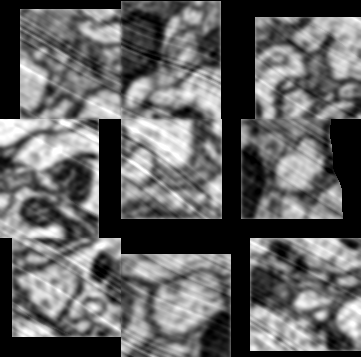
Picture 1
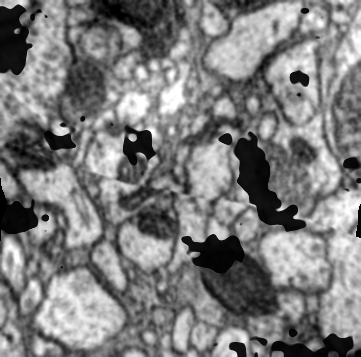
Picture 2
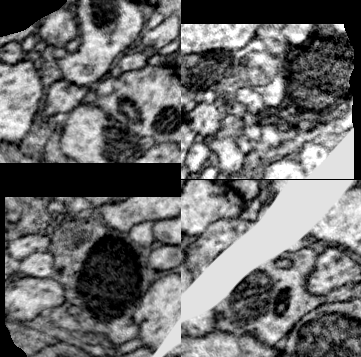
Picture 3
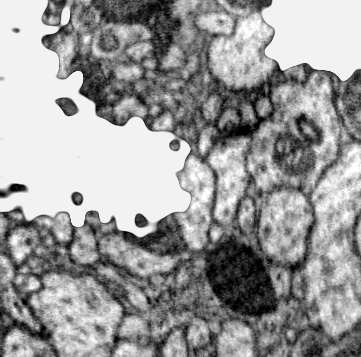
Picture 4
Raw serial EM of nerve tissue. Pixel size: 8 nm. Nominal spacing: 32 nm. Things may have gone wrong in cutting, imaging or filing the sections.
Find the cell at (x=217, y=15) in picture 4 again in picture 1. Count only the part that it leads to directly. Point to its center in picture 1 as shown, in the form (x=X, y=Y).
(x=139, y=165)

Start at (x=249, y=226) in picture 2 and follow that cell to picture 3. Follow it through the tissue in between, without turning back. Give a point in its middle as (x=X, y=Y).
(x=166, y=258)

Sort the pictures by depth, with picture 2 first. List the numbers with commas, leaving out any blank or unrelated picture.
2, 1, 3, 4

